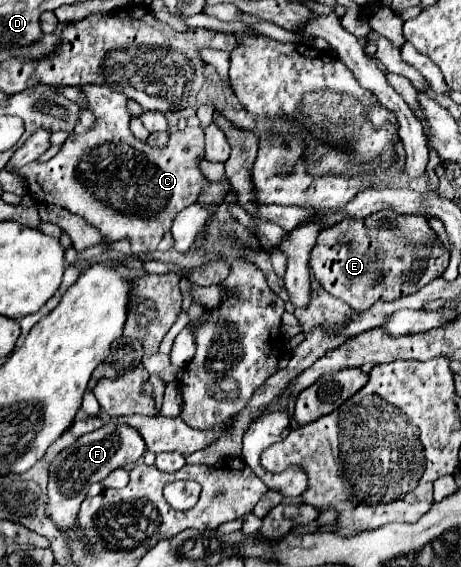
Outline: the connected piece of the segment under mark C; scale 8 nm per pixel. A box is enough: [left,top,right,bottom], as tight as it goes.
[16,86,206,256]

